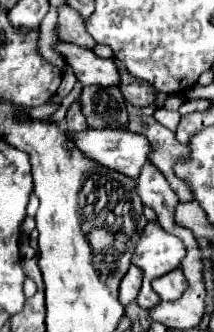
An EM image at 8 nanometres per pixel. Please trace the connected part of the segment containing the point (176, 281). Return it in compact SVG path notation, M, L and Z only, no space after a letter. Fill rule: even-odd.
M180 268L154 280L154 292L162 300L170 300L170 302L178 300L186 292L186 288L188 288L188 280Z

